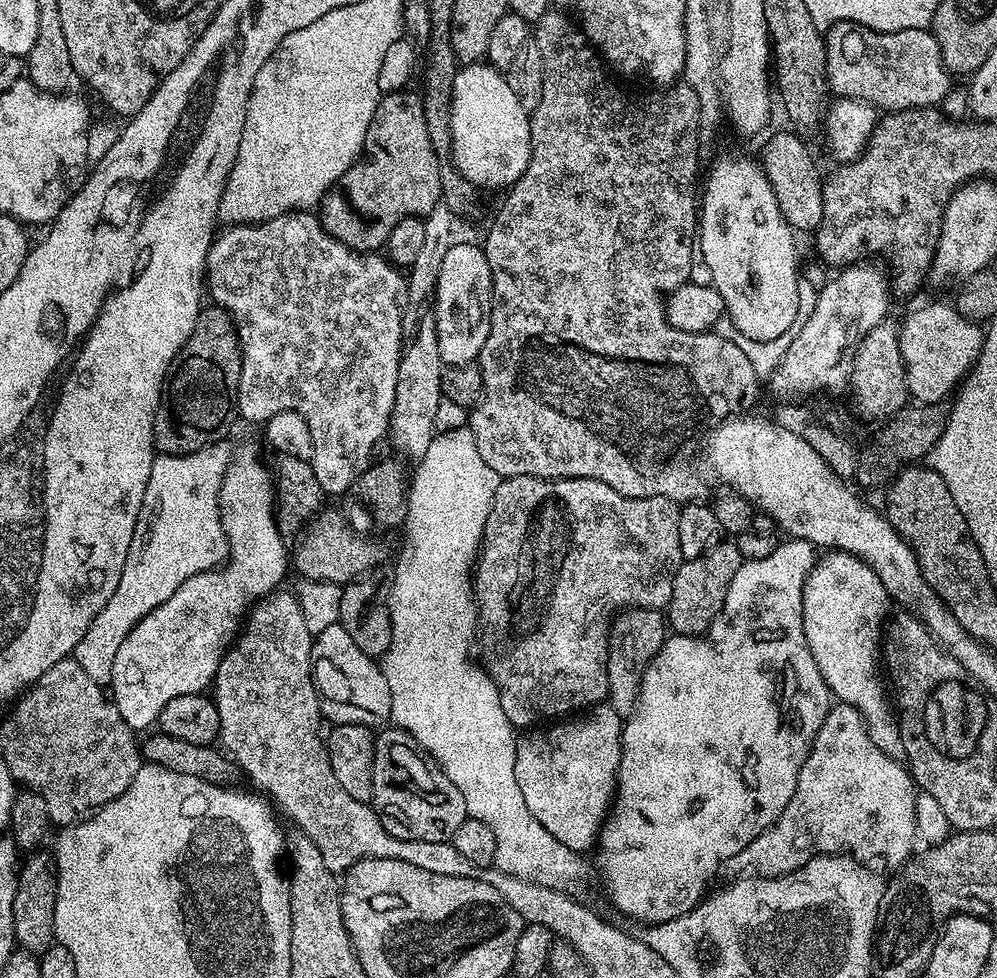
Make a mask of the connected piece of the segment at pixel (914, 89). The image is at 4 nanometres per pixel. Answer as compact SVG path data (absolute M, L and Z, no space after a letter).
M843 20L827 29L824 37L826 46L826 74L828 87L837 97L845 100L867 100L877 109L897 112L907 108L930 108L939 105L939 100L948 100L954 80L948 67L942 62L938 42L928 28L879 32L849 20Z

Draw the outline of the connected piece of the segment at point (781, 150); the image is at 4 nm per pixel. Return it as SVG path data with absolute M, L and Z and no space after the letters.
M791 130L776 132L772 141L764 148L762 167L766 178L772 184L774 198L780 207L784 221L797 233L808 232L820 227L824 221L824 185L822 175L816 169L812 156L803 139Z

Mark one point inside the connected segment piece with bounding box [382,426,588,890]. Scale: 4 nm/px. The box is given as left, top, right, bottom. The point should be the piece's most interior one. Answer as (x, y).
(450, 705)

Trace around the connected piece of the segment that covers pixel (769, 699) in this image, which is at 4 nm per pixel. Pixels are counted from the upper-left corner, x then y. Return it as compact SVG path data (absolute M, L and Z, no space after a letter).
M788 538L777 543L774 551L766 558L745 560L740 565L738 574L734 574L734 582L730 582L730 590L726 590L726 602L707 632L703 636L669 635L658 654L654 654L648 669L644 671L634 714L623 721L620 771L616 778L614 799L598 837L600 853L596 856L600 863L600 872L608 883L613 906L618 911L641 920L644 926L661 924L667 920L680 920L687 916L705 899L709 891L708 883L719 874L720 867L731 862L742 849L750 846L750 842L754 842L754 838L758 838L758 834L768 829L782 814L782 810L786 810L794 794L802 762L808 757L809 747L816 739L830 707L828 687L810 654L810 646L804 633L802 594L808 571L814 563L812 552L814 553L813 545L807 540Z

